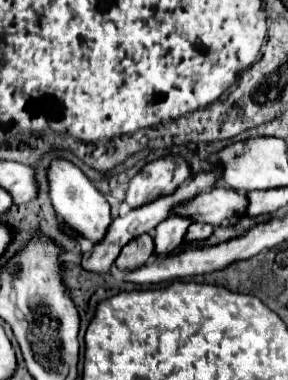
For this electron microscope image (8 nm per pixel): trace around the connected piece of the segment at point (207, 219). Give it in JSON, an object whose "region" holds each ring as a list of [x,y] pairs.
{"region":[[[212,188],[208,192],[196,194],[194,198],[176,204],[170,216],[180,214],[182,218],[192,218],[194,222],[220,226],[234,214],[242,212],[246,206],[246,196],[232,188]]]}

